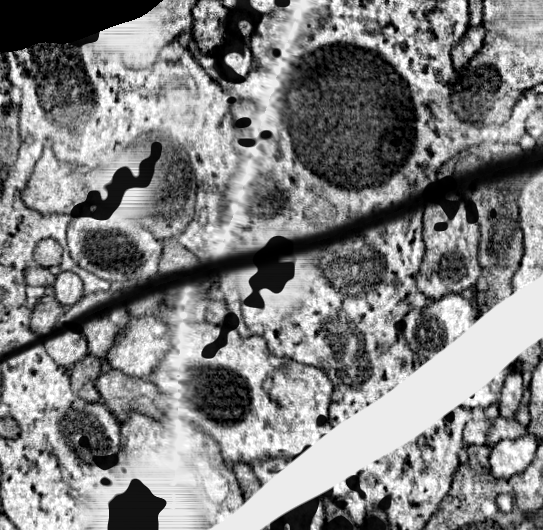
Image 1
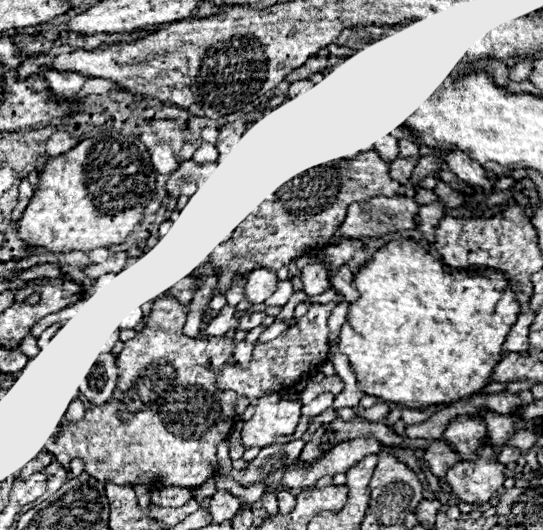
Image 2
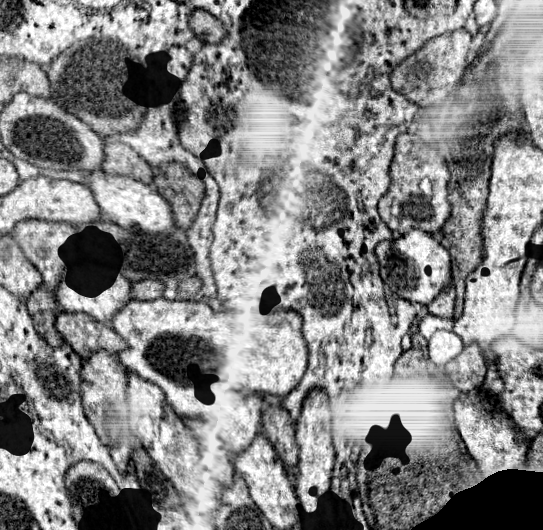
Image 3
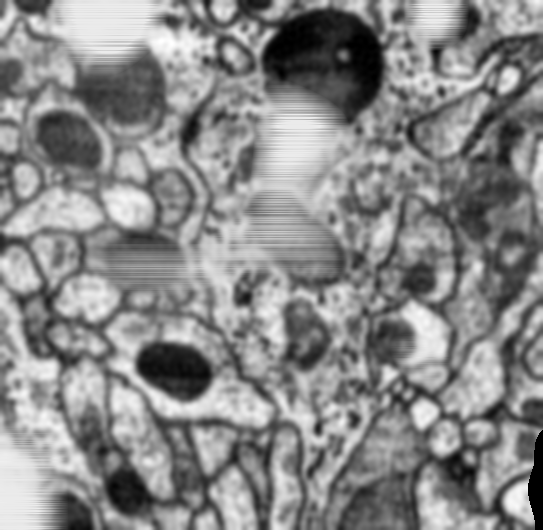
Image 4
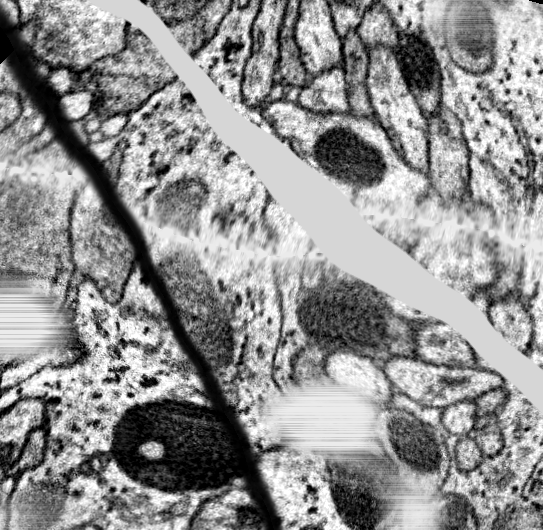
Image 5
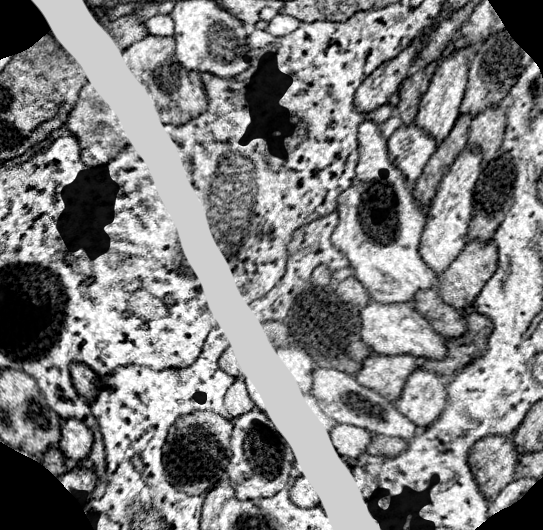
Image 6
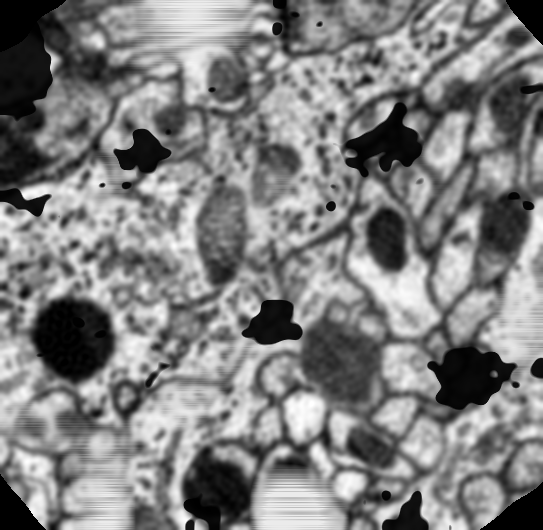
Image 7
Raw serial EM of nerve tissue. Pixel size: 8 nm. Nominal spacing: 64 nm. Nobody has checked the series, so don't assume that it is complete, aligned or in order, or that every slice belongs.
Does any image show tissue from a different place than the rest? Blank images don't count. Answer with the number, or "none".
2

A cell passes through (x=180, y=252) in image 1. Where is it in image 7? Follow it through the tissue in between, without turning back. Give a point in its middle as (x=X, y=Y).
(x=269, y=430)

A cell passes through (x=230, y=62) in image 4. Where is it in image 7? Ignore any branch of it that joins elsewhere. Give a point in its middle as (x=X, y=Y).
(x=126, y=397)

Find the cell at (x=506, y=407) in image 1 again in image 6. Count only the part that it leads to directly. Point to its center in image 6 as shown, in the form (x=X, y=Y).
(x=240, y=3)

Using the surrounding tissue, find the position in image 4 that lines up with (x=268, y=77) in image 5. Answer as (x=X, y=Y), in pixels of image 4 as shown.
(x=273, y=448)

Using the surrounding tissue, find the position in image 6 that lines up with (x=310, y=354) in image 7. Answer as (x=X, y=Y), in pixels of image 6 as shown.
(x=293, y=323)

